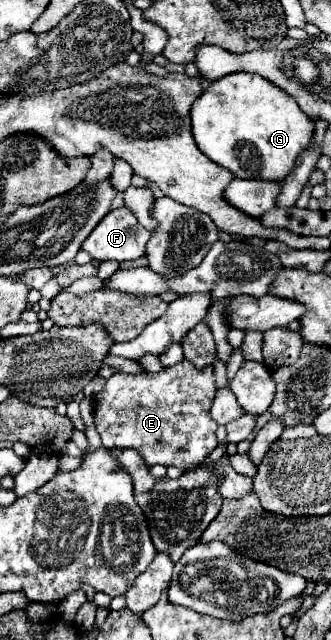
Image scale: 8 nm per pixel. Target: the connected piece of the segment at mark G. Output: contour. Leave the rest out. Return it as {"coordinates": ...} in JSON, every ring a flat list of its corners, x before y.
{"coordinates":[[234,73,212,81,192,105,190,115,198,149,240,179,282,181,314,133,312,119,298,103,256,73]]}

